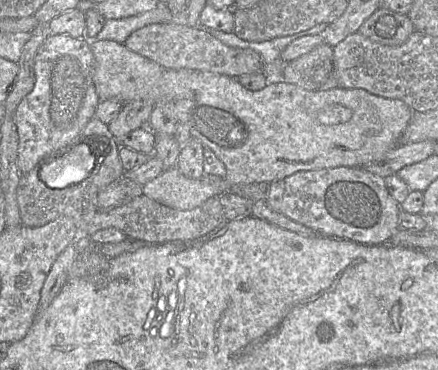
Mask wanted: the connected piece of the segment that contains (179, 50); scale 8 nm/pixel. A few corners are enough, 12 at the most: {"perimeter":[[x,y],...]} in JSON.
{"perimeter":[[146,25],[124,45],[165,68],[264,72],[253,49],[201,29]]}

